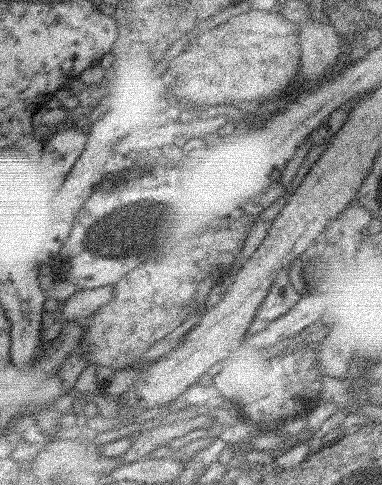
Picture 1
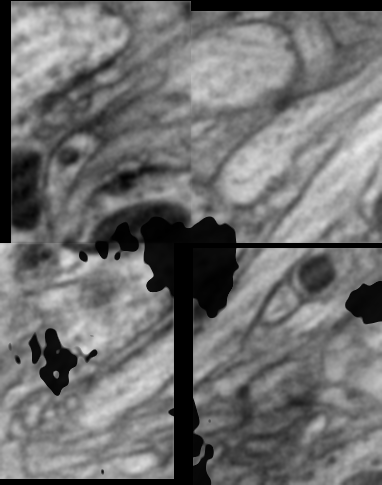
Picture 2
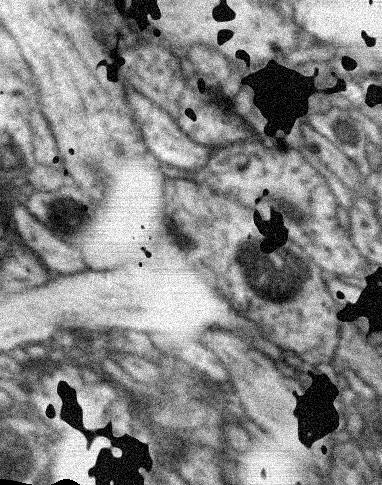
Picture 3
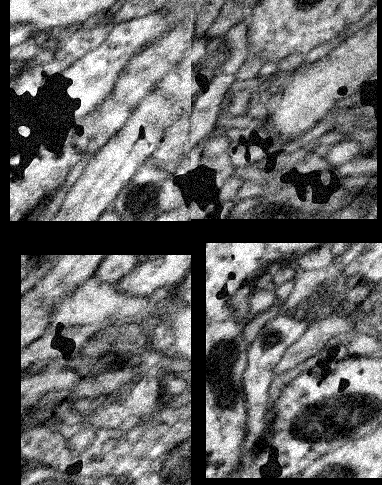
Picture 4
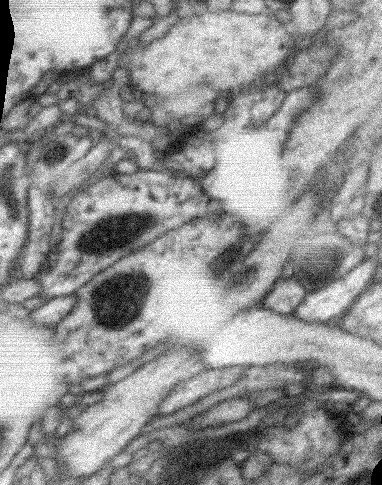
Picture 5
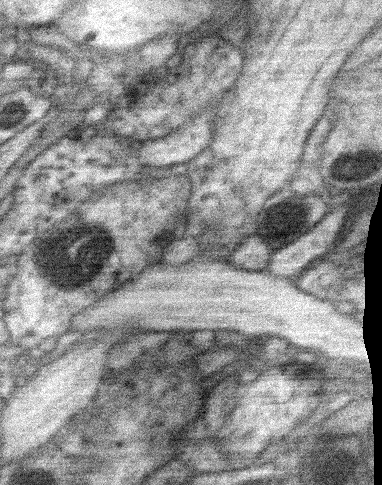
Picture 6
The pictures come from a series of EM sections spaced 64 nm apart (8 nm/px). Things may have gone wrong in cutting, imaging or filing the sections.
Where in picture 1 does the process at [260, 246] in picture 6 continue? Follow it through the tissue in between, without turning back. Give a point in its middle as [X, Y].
[282, 297]

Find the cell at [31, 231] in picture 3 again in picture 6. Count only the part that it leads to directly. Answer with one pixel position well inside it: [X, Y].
[316, 244]

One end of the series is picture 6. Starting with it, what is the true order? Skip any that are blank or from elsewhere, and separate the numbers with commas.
6, 3, 5, 4, 2, 1

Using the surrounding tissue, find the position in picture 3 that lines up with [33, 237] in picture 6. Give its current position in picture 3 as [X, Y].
[316, 253]

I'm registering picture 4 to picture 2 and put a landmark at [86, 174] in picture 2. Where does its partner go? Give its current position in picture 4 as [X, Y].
[289, 357]

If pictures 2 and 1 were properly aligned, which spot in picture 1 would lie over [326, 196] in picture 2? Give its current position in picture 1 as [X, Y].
[326, 185]

